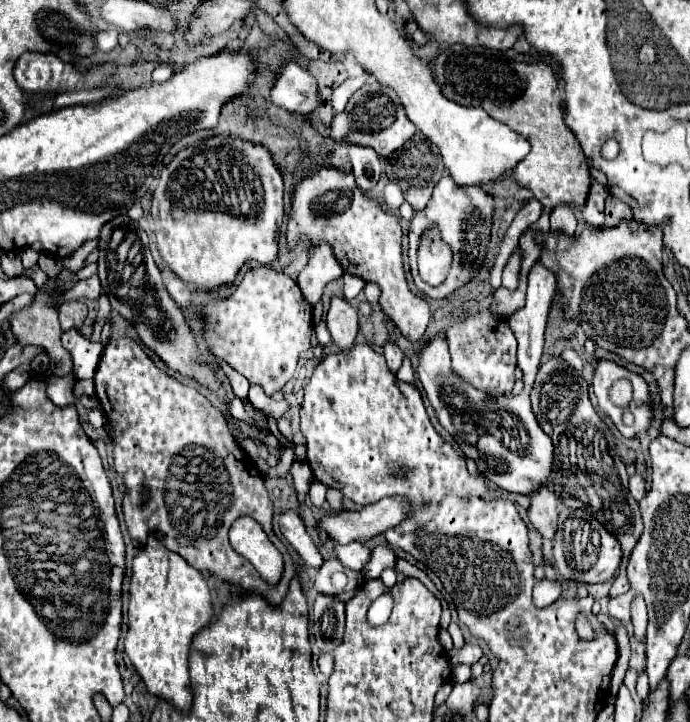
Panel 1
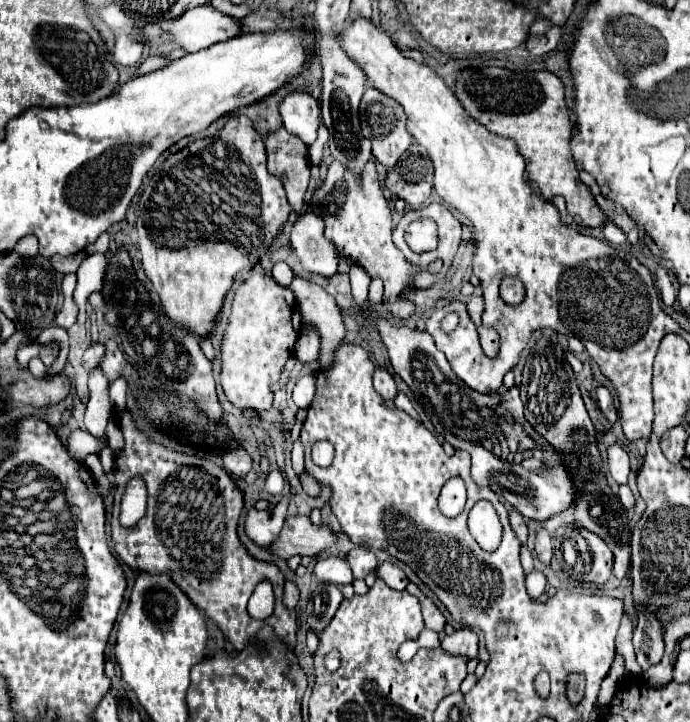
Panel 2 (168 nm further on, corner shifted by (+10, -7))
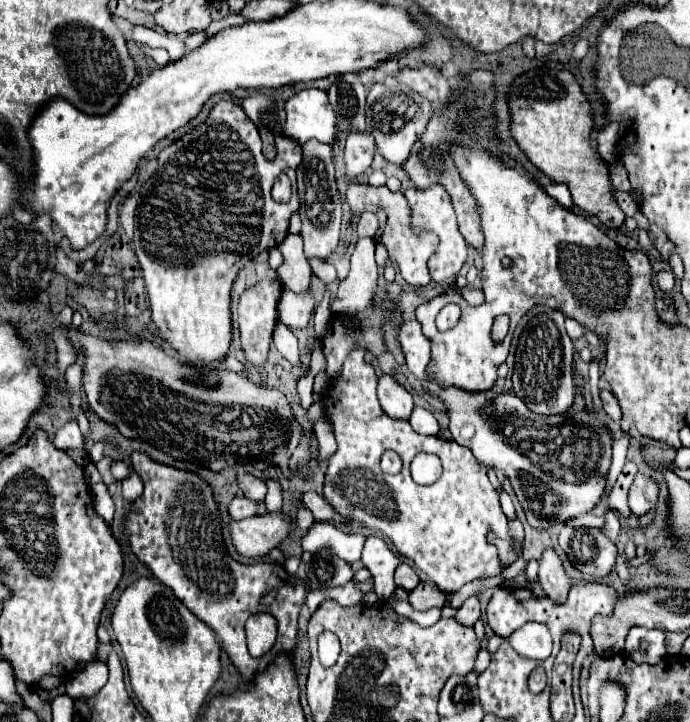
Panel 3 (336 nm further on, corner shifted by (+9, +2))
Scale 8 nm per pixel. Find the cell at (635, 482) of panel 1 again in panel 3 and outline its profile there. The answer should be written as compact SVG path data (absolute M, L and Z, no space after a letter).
M639 472L629 490L629 506L631 506L633 514L643 516L643 514L651 512L657 504L657 496L659 496L657 480Z

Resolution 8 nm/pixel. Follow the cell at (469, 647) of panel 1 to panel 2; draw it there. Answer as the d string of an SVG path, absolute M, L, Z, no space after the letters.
M472 629L454 631L452 635L444 637L442 649L446 653L460 653L468 659L474 659L478 655L478 635Z

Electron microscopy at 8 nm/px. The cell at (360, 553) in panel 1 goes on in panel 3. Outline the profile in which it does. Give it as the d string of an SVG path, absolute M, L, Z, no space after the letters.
M371 534L365 542L361 562L365 564L365 568L371 572L375 580L375 592L379 600L387 600L395 590L393 572L399 566L399 558L389 550L383 538Z

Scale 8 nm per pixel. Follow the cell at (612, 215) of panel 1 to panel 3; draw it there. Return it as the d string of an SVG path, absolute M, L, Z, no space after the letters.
M615 192L615 200L617 200L619 208L621 208L627 216L633 216L633 218L639 222L640 229L649 229L647 218L641 214L641 210L637 208L637 202L635 202L629 194L625 194L625 192Z

